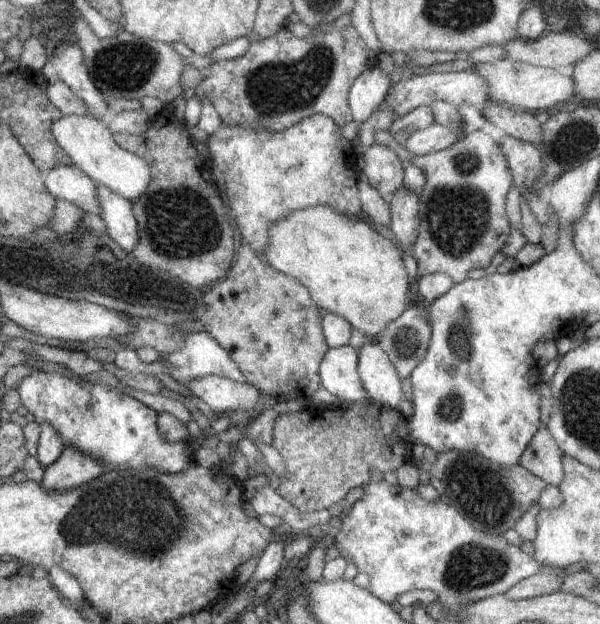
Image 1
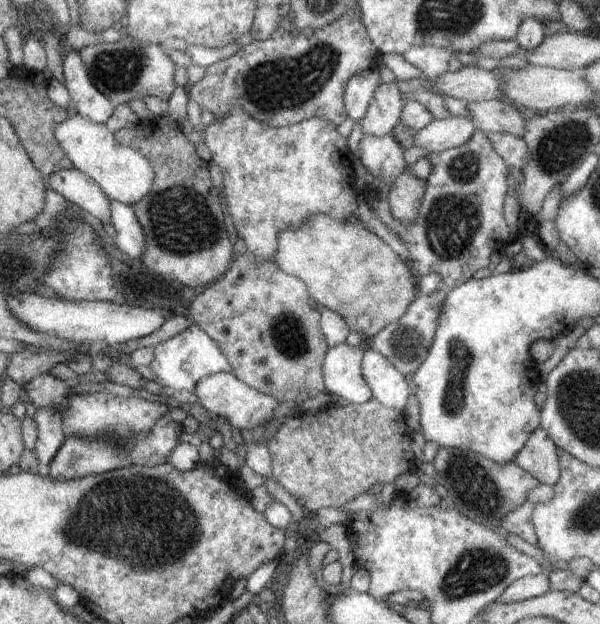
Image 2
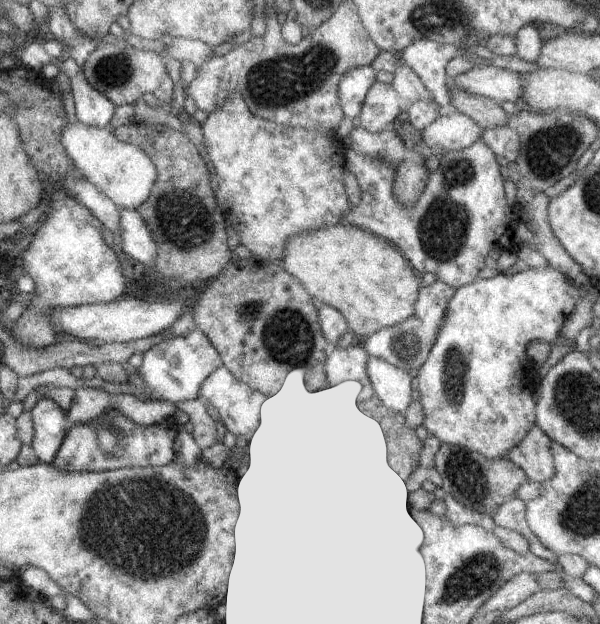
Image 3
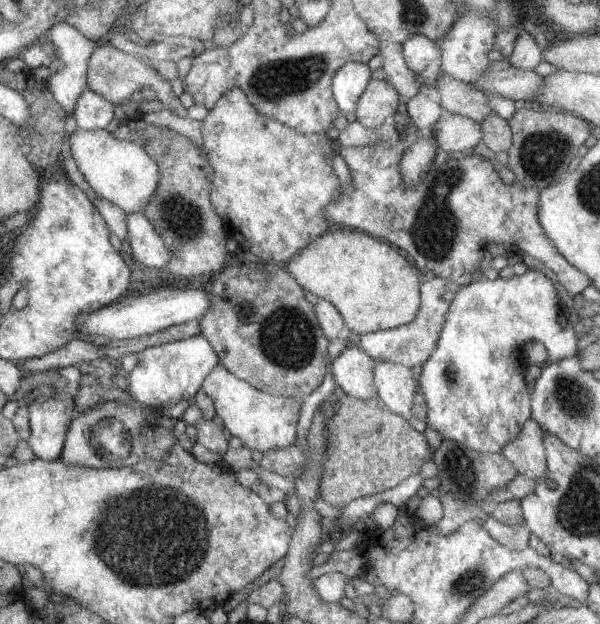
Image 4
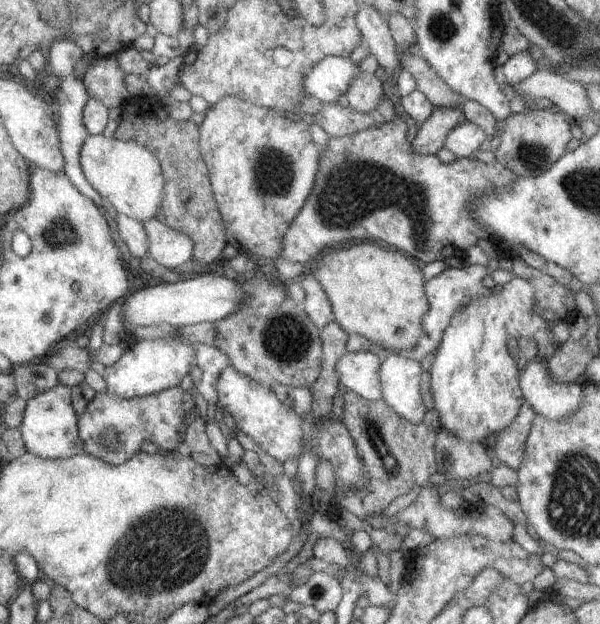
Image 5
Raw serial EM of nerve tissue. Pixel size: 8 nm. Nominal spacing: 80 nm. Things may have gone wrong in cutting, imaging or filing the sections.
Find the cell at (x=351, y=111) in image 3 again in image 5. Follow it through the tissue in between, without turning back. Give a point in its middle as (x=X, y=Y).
(x=328, y=81)

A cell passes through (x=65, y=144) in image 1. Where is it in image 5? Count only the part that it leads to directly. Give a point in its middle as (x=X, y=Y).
(x=125, y=173)

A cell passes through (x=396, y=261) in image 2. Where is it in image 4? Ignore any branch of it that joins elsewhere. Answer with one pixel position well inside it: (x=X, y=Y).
(x=373, y=287)

